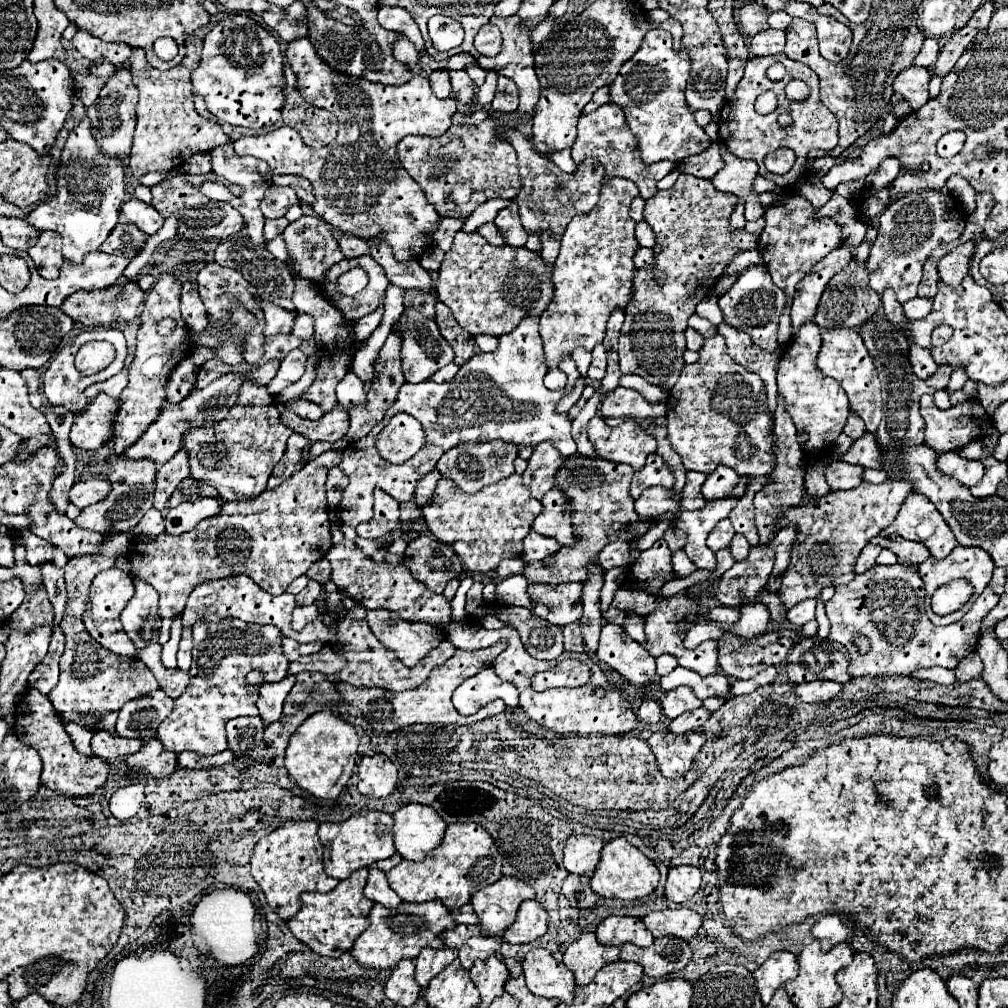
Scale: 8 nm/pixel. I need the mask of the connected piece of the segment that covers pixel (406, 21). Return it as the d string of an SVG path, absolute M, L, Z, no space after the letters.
M389 6L389 8L381 8L379 10L379 24L387 30L395 30L395 32L403 32L415 46L415 50L419 54L425 52L425 42L421 38L421 32L415 24L415 20L409 16L407 10L397 8L397 6Z

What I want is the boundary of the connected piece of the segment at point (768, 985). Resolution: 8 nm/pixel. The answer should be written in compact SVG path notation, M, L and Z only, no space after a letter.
M775 952L769 956L769 960L765 964L761 964L755 972L755 986L759 990L761 1002L769 1004L771 996L775 994L777 988L781 988L787 980L795 978L799 970L797 964L797 956L791 952Z

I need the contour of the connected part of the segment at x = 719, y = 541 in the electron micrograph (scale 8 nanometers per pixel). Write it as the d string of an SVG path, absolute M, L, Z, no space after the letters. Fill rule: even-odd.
M725 518L723 522L719 522L719 524L715 526L715 530L711 530L711 534L709 534L709 538L707 538L707 546L709 546L713 552L719 552L719 550L731 546L733 536L735 536L733 526L731 526L731 522Z

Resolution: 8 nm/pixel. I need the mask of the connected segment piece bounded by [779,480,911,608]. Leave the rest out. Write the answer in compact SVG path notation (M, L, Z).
M885 480L881 484L861 482L853 490L829 492L827 496L817 498L817 502L791 508L781 520L781 528L791 522L799 526L799 542L795 542L791 564L781 576L779 596L785 608L793 608L807 598L817 598L825 586L851 582L855 578L853 568L859 552L895 520L907 494L911 494L909 480Z

